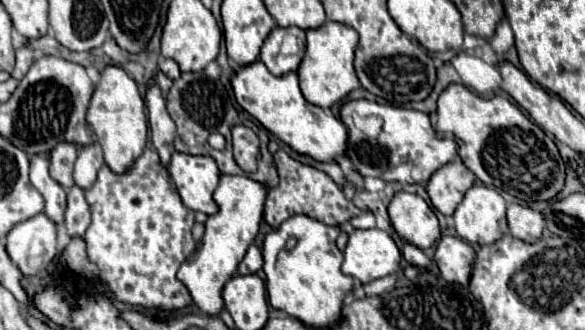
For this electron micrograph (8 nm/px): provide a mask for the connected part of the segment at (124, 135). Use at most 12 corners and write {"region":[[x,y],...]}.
{"region":[[105,67],[87,123],[107,167],[143,153],[147,115],[137,83]]}

